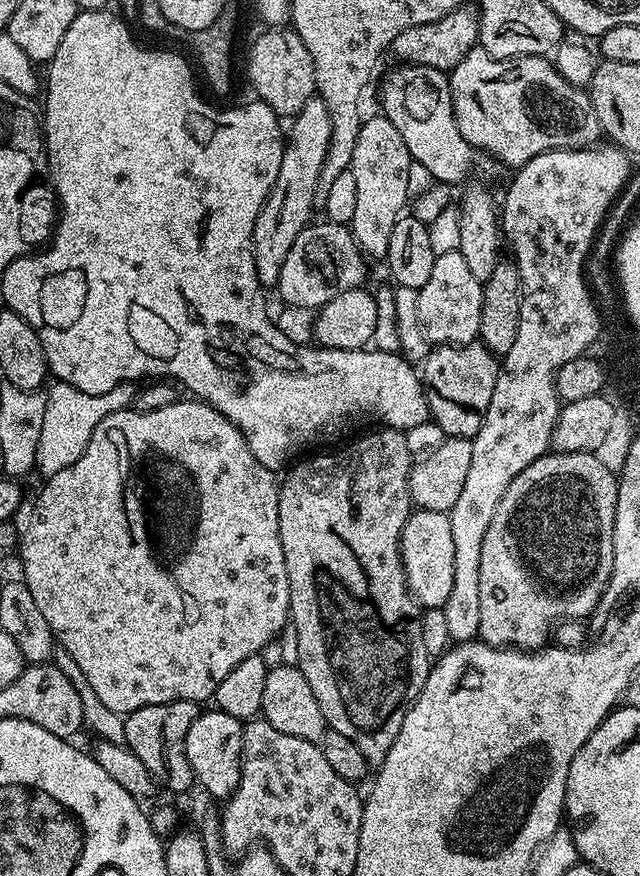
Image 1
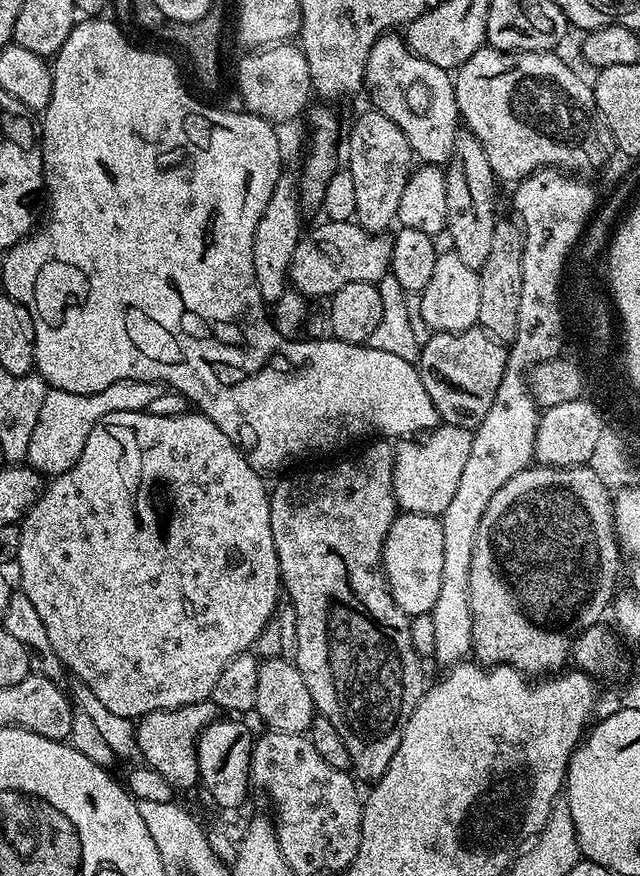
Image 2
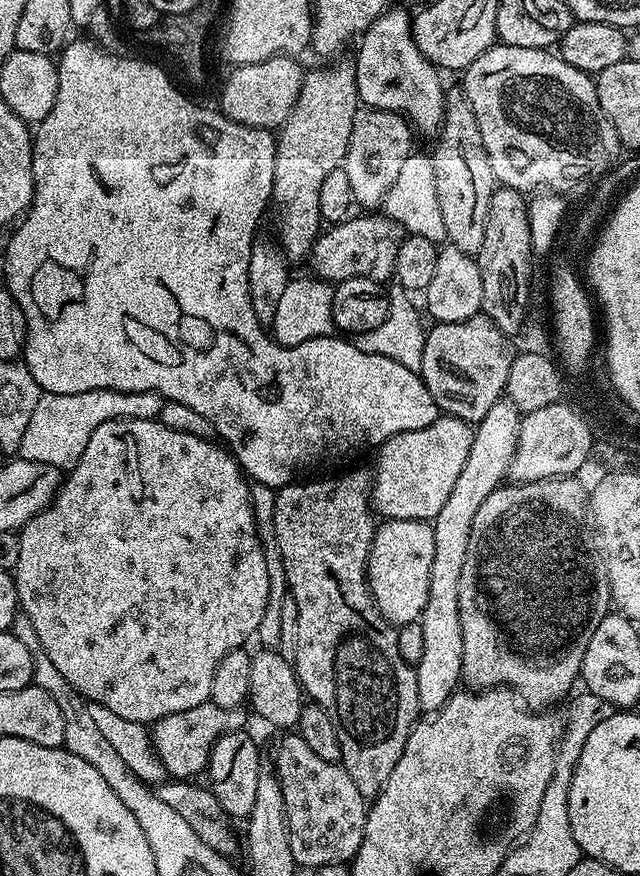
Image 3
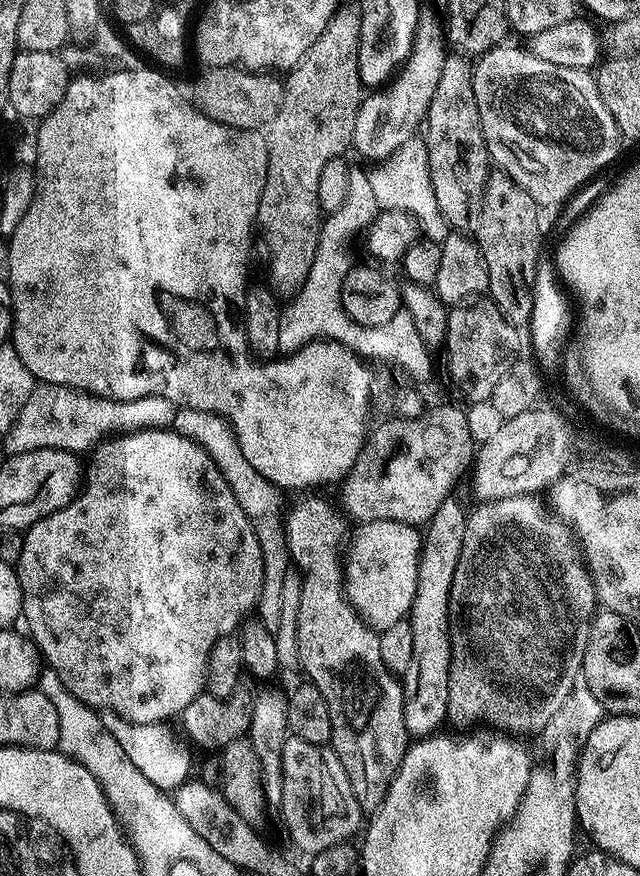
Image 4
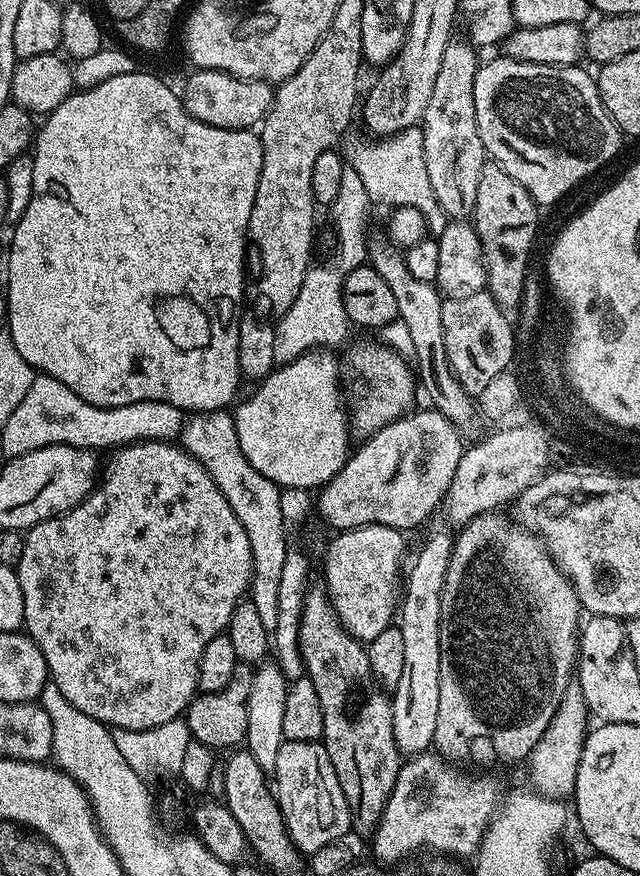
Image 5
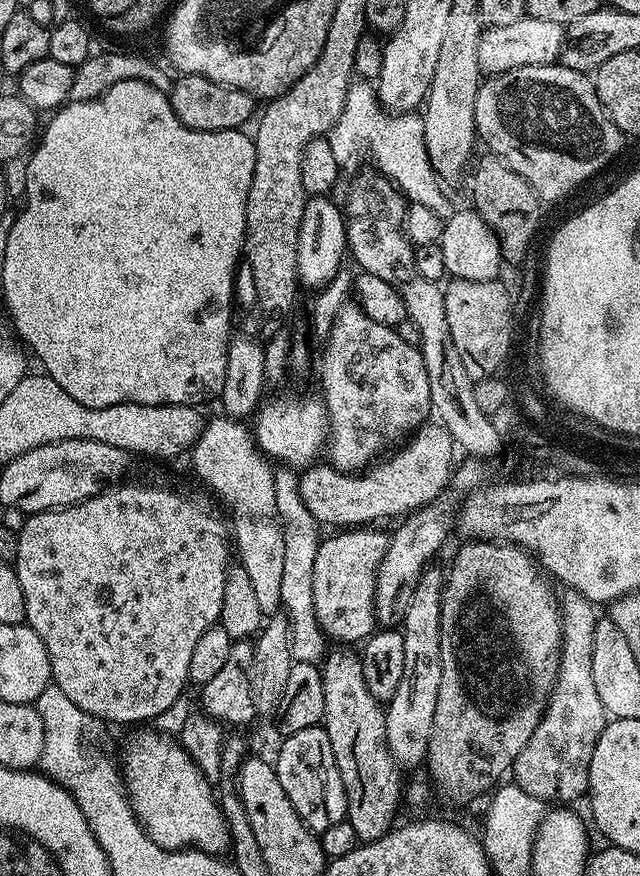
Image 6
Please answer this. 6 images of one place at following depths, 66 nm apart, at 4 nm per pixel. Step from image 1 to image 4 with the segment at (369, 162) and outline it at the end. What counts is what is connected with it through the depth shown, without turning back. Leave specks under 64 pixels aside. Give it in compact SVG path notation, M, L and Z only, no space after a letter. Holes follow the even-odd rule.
M428 14L421 15L407 63L392 83L361 99L358 118L354 118L351 151L357 152L364 160L383 162L400 149L402 142L417 135L416 127L425 123L430 98L434 98L434 90L438 90L438 77L442 74L445 59L446 40L441 29L440 32L436 29L435 20Z

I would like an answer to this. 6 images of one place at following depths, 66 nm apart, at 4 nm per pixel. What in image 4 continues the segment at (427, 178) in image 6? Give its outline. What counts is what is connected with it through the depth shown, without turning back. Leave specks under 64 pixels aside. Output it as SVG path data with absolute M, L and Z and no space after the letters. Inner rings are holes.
M414 135L393 156L383 161L378 172L371 173L374 196L383 211L398 210L405 212L416 222L419 235L425 240L433 240L443 244L450 234L446 218L442 218L442 210L438 210L438 198L434 198L434 186L430 182L430 158L428 145L419 135Z

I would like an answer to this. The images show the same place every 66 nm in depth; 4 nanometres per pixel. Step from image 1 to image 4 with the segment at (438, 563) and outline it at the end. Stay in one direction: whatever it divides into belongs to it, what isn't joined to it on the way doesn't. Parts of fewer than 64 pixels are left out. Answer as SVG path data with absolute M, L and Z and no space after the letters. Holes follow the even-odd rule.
M365 520L357 528L346 552L346 591L366 623L383 630L411 613L419 584L422 532L415 524L393 520Z

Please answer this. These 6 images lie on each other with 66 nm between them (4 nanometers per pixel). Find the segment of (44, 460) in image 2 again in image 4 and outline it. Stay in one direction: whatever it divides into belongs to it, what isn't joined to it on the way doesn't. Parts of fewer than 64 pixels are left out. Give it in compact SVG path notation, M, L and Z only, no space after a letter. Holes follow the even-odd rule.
M40 384L30 394L30 402L26 402L22 414L6 434L7 451L15 454L57 448L84 454L113 434L138 432L142 428L168 428L176 410L175 404L161 396L147 396L137 400L107 400L105 396L93 396L91 392L63 388L57 384Z

